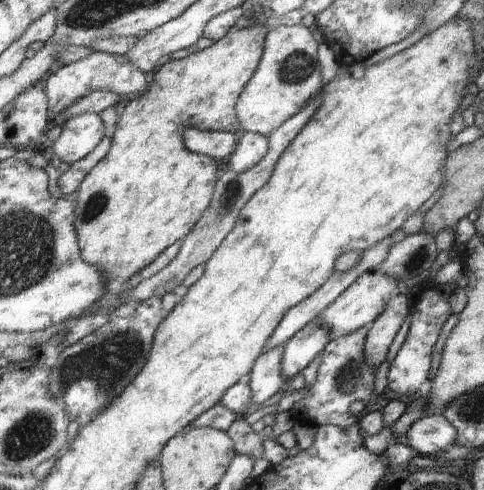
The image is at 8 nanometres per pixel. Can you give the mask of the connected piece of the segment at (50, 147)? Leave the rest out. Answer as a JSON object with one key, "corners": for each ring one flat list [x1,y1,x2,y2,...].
{"corners":[[84,113,79,117,73,118,62,127,60,137,53,144,46,144,44,147,45,153,55,154,61,161,73,163,81,161,87,157,91,151,95,151,95,147,105,139,105,123,101,119,100,114]]}

